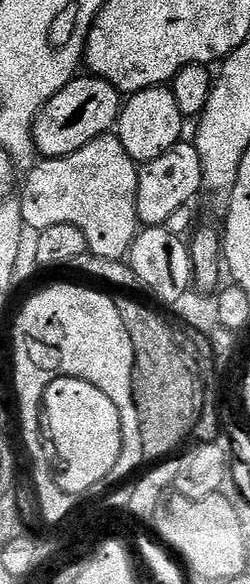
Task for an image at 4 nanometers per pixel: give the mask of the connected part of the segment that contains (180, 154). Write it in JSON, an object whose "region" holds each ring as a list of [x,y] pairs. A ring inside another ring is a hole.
{"region":[[[181,141],[175,143],[162,157],[143,164],[139,168],[138,177],[138,201],[136,212],[144,227],[162,227],[170,221],[171,215],[181,205],[193,202],[196,194],[204,187],[204,174],[202,173],[202,161],[195,142]]]}

